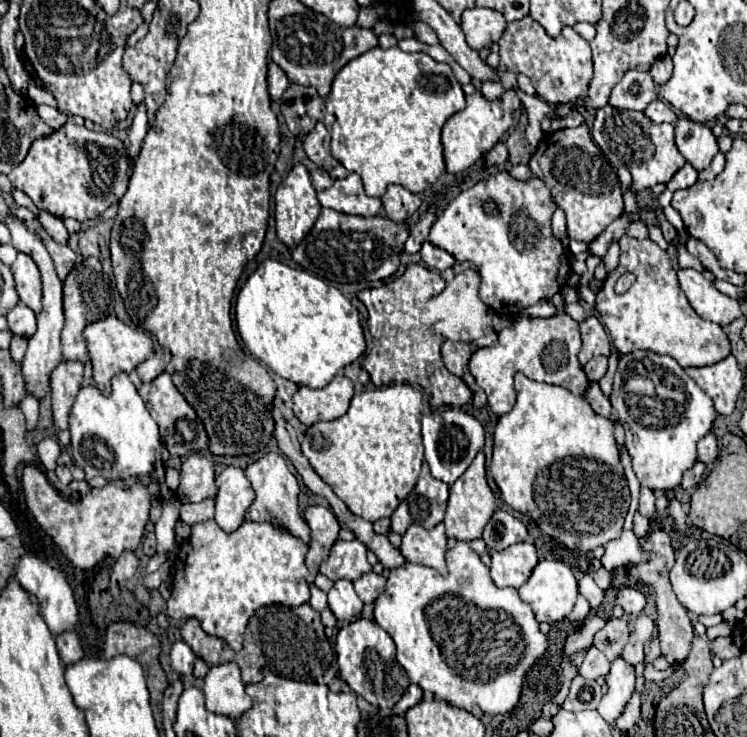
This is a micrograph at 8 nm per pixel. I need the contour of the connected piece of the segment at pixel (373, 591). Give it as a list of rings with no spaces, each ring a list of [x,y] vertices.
[[[371,571],[371,573],[365,573],[359,579],[355,579],[353,585],[363,603],[373,603],[377,599],[377,595],[381,595],[381,591],[385,589],[385,577]]]

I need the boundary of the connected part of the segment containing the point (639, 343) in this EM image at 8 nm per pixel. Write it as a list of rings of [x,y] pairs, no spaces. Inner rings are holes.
[[[623,235],[619,239],[621,259],[617,269],[605,279],[597,293],[599,319],[611,333],[613,345],[619,353],[635,349],[653,351],[673,357],[681,367],[703,367],[725,359],[731,351],[729,339],[717,323],[701,319],[689,305],[685,293],[679,289],[675,269],[667,253],[651,239],[631,239]],[[623,273],[633,273],[635,283],[623,293],[615,293],[615,283]]]

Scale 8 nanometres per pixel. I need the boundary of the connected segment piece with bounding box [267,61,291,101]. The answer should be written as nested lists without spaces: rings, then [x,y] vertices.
[[[269,61],[269,77],[267,77],[267,81],[269,81],[269,93],[271,93],[273,101],[277,101],[283,95],[283,91],[291,85],[289,77],[273,61]]]

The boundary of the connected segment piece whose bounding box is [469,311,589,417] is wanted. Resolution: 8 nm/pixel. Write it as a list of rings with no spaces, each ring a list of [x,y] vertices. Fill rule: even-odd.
[[[565,311],[547,319],[519,317],[511,327],[499,331],[497,345],[481,347],[471,355],[469,371],[475,377],[477,385],[487,393],[491,411],[501,417],[509,413],[515,403],[515,389],[513,389],[515,373],[523,373],[539,383],[567,387],[573,393],[585,393],[589,381],[577,361],[579,349],[581,349],[579,323],[573,321]]]

